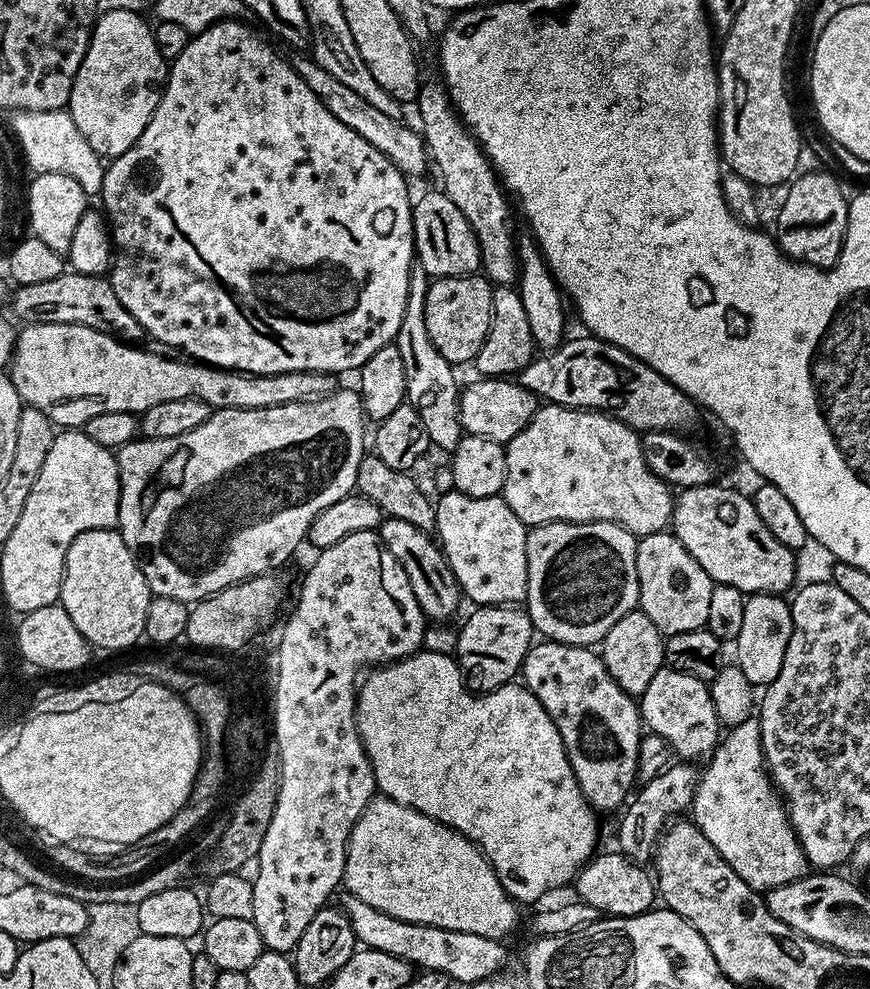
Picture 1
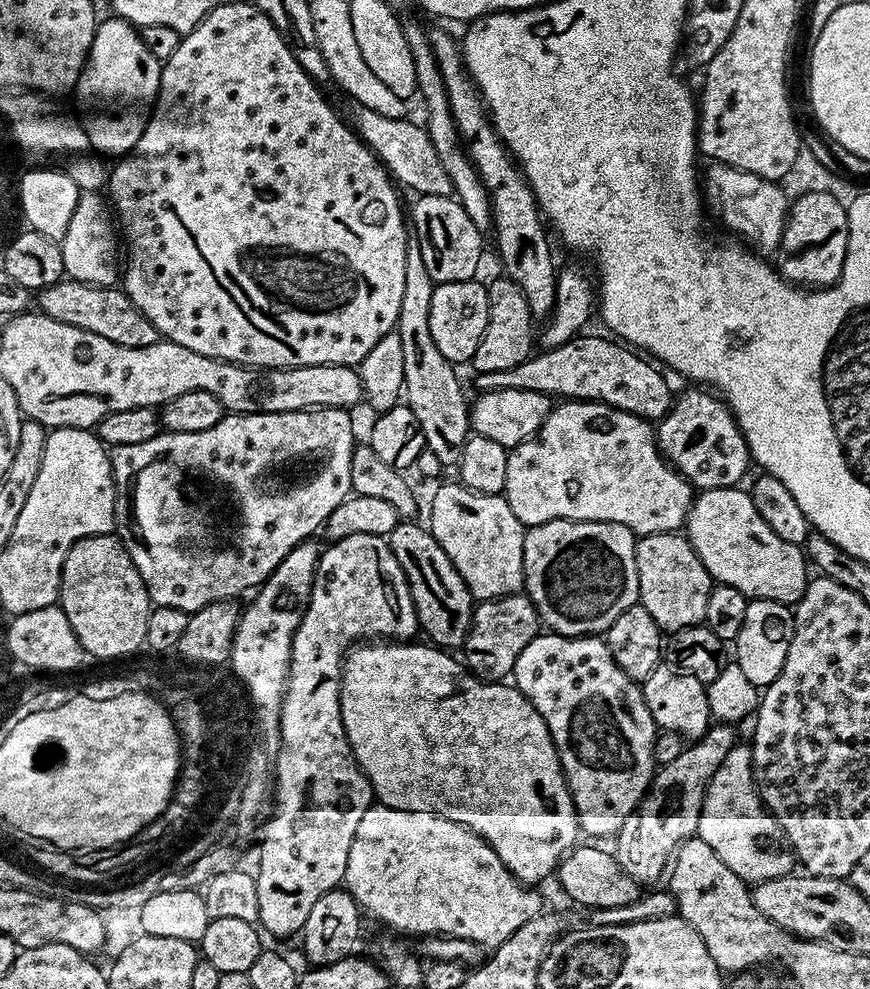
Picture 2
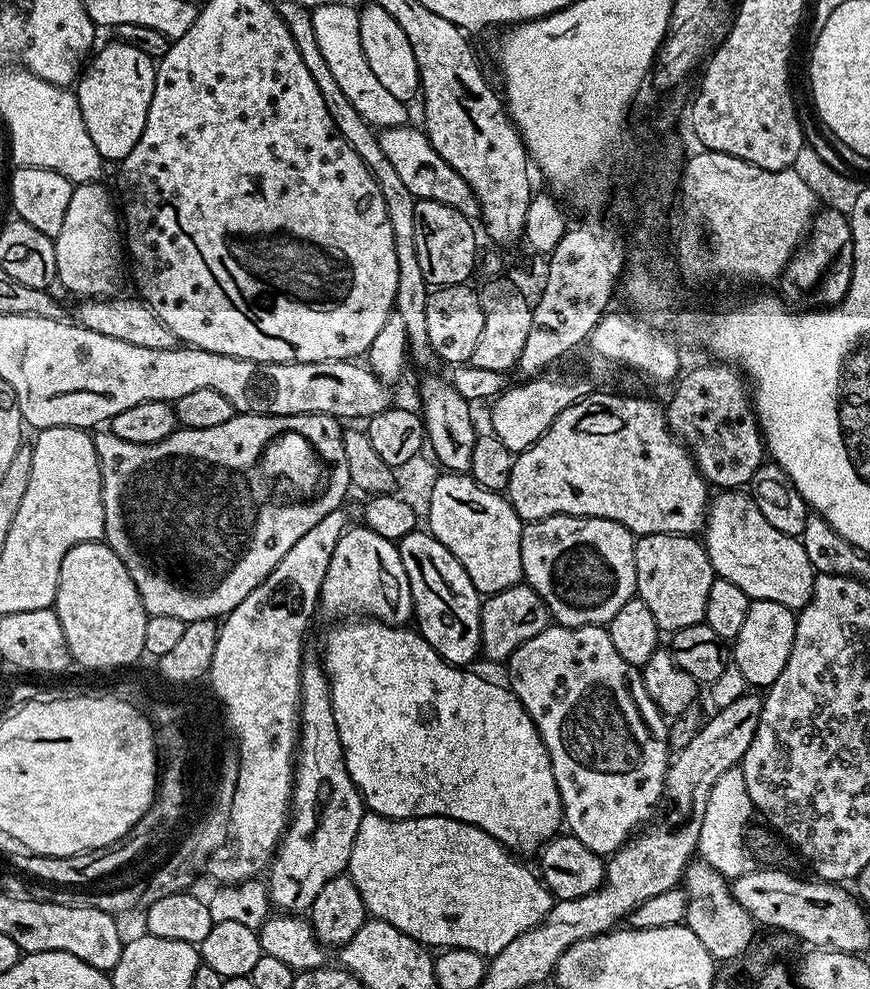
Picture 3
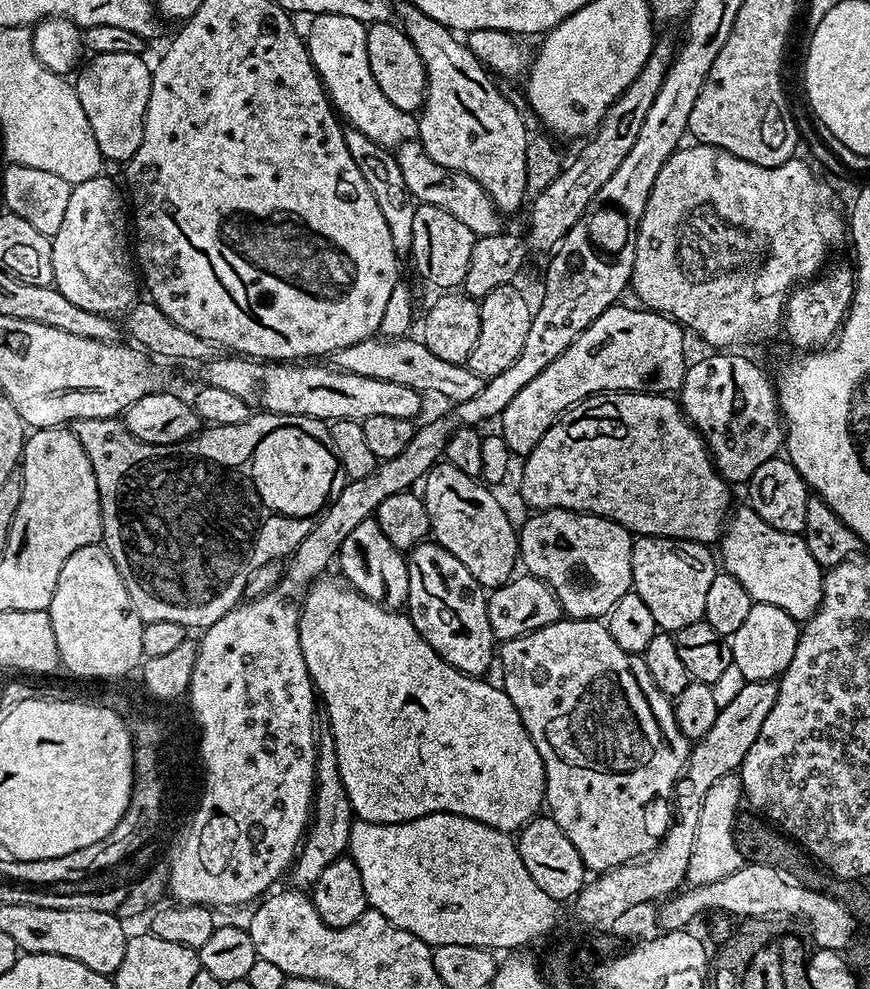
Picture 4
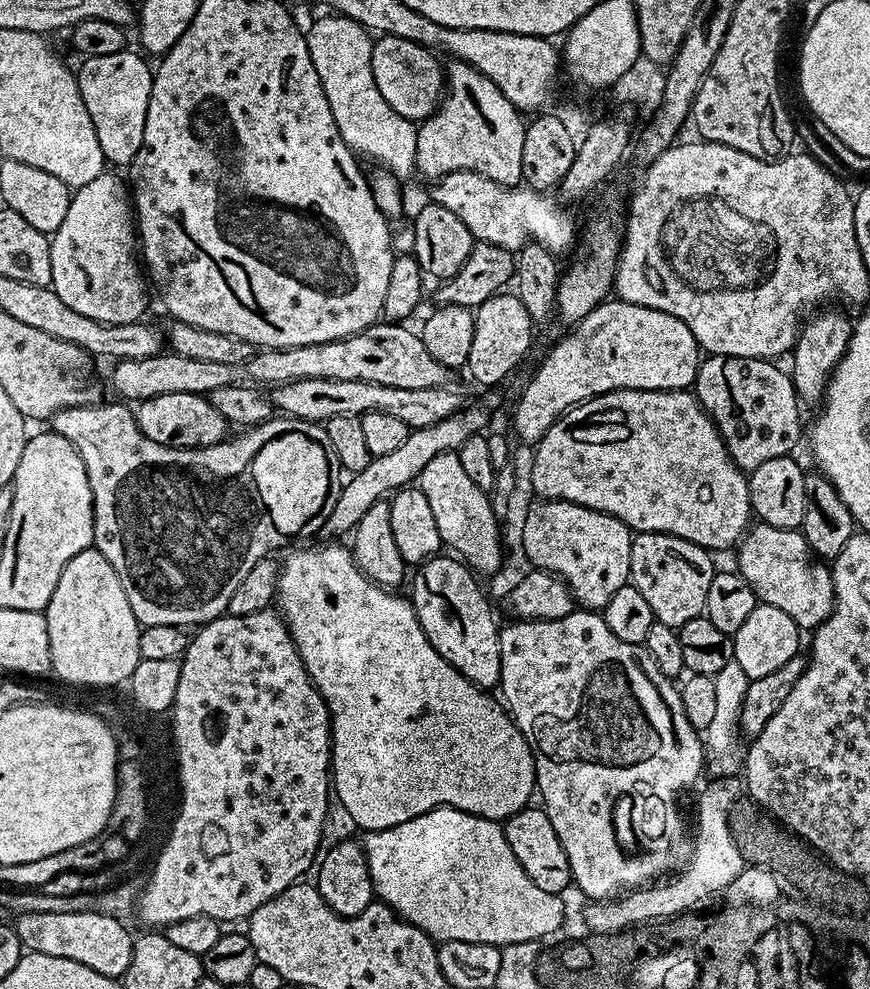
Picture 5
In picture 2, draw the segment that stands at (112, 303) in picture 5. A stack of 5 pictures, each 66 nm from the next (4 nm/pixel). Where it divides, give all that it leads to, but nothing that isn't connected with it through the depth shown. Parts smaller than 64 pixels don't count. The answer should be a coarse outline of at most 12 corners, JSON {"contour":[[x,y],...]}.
{"contour":[[100,192],[80,195],[59,246],[67,279],[111,288],[118,232]]}

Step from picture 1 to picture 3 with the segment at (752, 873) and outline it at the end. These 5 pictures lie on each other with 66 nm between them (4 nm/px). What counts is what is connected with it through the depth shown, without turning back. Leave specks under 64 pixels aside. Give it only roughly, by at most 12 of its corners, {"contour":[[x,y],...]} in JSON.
{"contour":[[743,767],[714,782],[699,859],[726,878],[750,868],[754,809]]}

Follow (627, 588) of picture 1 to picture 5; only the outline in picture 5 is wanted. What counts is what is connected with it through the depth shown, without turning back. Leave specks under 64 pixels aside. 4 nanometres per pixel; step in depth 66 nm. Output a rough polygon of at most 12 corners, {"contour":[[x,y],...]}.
{"contour":[[565,500],[529,510],[528,564],[602,610],[629,583],[633,533]]}

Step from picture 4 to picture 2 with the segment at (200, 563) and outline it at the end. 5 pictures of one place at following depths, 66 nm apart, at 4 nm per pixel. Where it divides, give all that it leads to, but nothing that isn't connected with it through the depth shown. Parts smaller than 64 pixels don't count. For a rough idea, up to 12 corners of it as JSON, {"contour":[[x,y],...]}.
{"contour":[[346,408],[112,448],[157,608],[240,598],[352,492]]}

